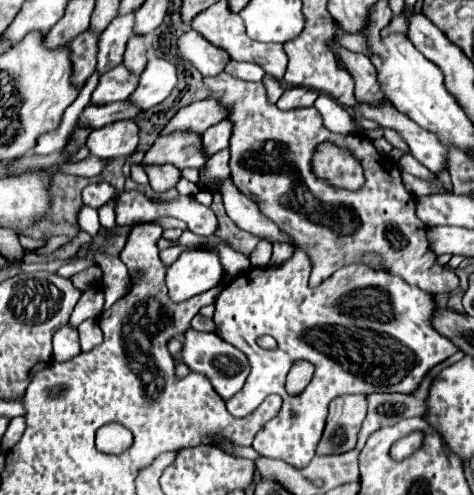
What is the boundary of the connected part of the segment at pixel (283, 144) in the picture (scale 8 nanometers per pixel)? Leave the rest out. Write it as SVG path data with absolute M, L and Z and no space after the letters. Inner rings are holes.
M220 73L216 77L204 77L204 83L230 109L228 119L234 123L230 139L234 185L256 201L260 211L312 257L312 287L320 285L332 271L360 263L360 255L370 251L382 257L388 271L432 295L458 289L456 273L436 265L436 255L428 245L426 225L416 217L414 205L410 205L412 195L402 185L400 167L380 155L368 137L328 131L314 107L282 111L270 105L262 81L248 83ZM322 141L332 141L348 149L362 163L366 183L360 191L332 189L312 173L312 153Z

